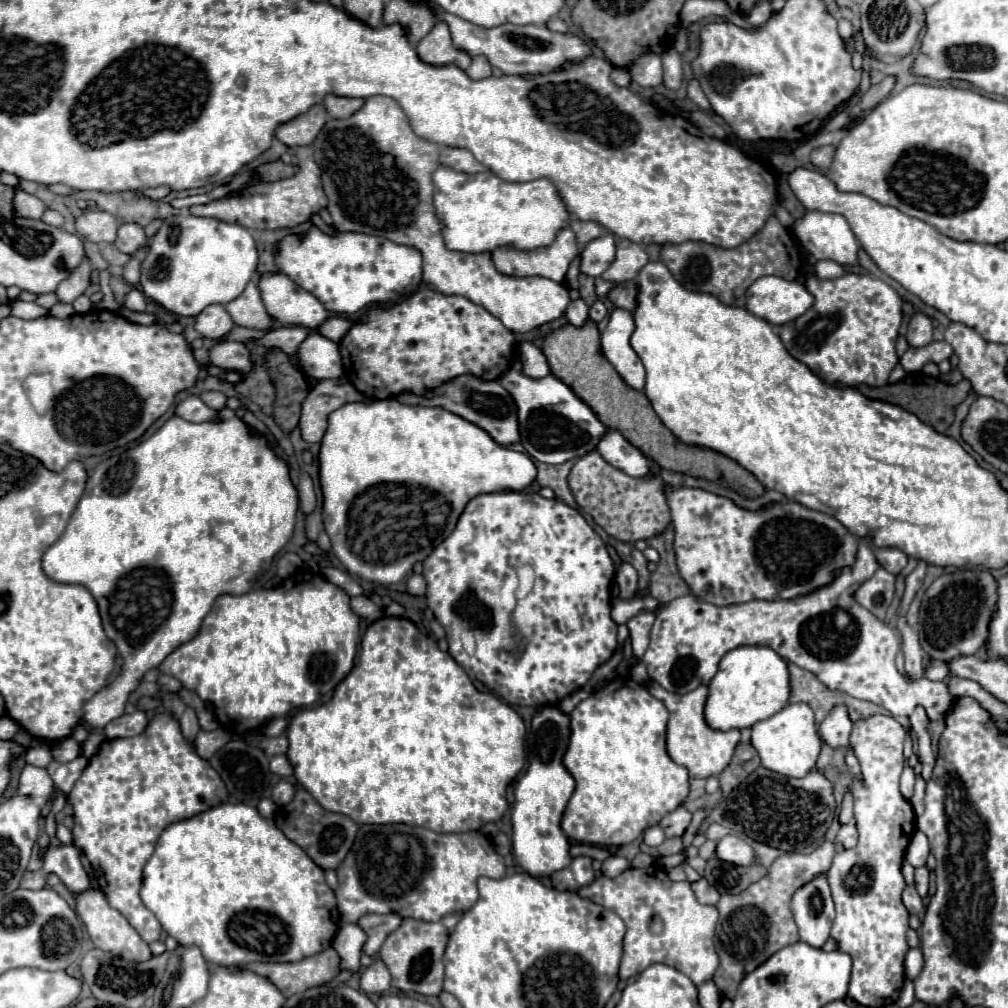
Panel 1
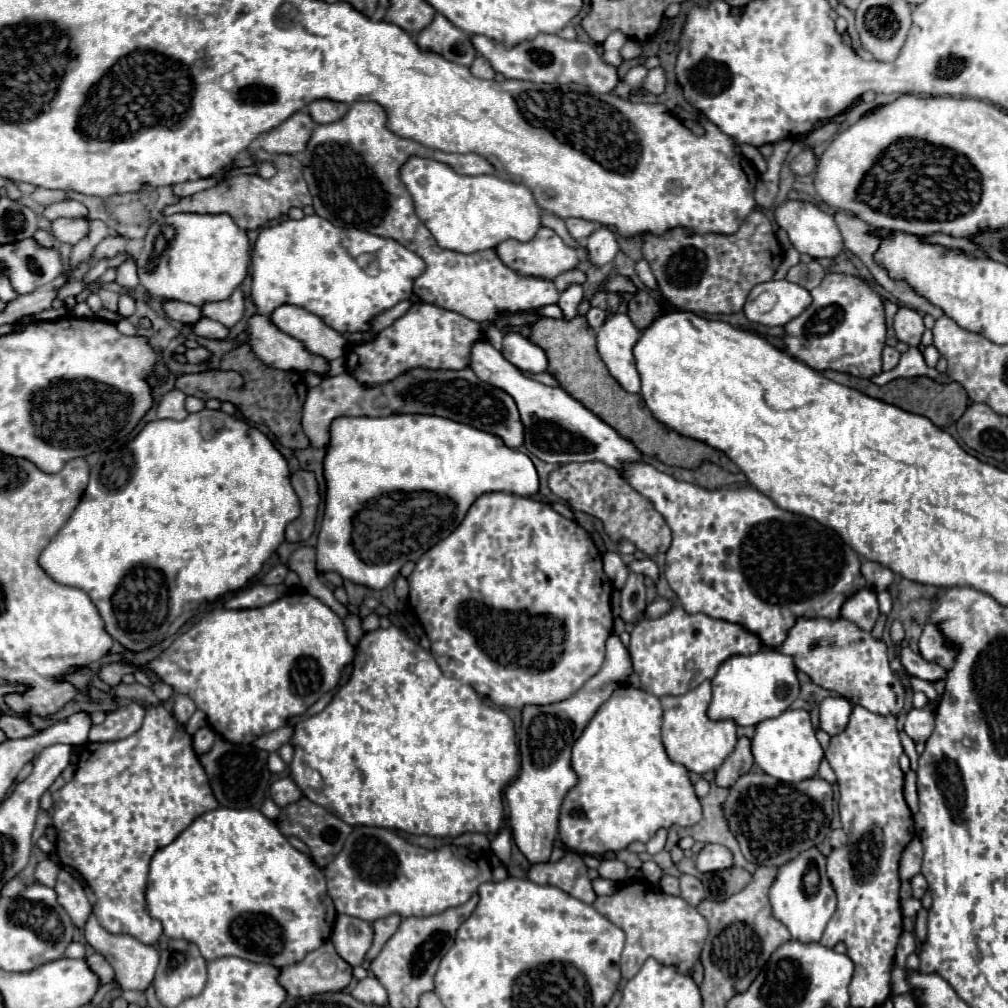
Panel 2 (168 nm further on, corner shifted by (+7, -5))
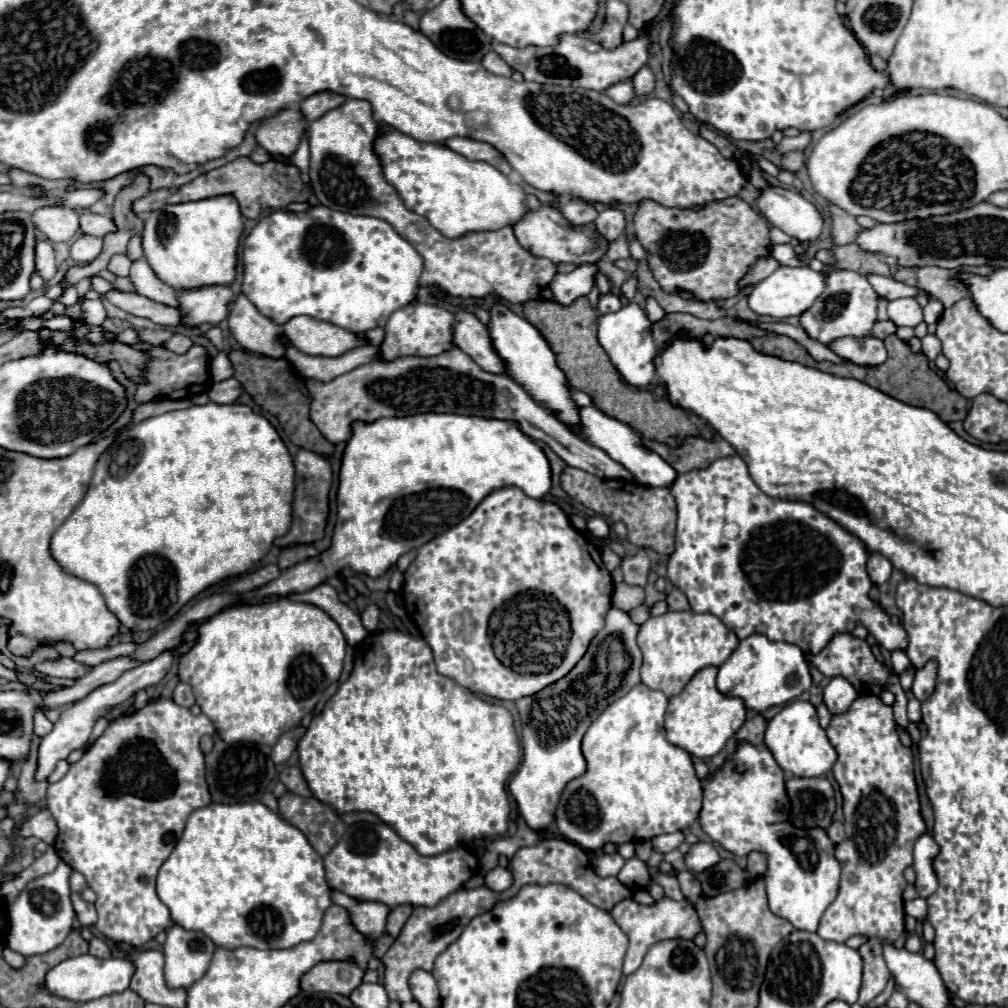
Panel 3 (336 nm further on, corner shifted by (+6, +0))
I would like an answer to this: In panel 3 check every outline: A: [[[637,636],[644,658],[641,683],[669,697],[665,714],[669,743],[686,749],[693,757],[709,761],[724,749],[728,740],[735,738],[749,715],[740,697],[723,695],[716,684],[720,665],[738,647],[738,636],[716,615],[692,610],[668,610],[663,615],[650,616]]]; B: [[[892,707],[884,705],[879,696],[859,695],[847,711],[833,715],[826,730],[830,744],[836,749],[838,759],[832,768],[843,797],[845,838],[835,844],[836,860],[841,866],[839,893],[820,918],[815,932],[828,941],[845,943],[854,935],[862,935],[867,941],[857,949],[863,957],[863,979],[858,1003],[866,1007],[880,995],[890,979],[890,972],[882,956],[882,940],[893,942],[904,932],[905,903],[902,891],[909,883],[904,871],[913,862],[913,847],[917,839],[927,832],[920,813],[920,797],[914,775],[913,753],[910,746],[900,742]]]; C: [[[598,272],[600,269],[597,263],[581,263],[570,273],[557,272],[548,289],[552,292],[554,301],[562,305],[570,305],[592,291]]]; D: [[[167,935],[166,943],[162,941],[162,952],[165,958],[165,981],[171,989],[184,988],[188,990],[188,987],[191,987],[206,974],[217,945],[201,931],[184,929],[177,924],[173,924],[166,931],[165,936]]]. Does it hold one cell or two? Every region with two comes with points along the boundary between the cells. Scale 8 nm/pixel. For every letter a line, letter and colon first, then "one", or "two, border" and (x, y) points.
A: two, border (718, 668), (713, 665), (704, 666), (677, 694), (669, 697)
B: one
C: one
D: one

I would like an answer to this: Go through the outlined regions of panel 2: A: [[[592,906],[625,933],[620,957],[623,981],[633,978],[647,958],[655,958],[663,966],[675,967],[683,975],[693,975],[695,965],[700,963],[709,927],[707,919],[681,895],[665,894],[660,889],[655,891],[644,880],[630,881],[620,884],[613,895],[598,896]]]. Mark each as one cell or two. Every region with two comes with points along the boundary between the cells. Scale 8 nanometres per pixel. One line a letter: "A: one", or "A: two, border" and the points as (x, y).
A: one

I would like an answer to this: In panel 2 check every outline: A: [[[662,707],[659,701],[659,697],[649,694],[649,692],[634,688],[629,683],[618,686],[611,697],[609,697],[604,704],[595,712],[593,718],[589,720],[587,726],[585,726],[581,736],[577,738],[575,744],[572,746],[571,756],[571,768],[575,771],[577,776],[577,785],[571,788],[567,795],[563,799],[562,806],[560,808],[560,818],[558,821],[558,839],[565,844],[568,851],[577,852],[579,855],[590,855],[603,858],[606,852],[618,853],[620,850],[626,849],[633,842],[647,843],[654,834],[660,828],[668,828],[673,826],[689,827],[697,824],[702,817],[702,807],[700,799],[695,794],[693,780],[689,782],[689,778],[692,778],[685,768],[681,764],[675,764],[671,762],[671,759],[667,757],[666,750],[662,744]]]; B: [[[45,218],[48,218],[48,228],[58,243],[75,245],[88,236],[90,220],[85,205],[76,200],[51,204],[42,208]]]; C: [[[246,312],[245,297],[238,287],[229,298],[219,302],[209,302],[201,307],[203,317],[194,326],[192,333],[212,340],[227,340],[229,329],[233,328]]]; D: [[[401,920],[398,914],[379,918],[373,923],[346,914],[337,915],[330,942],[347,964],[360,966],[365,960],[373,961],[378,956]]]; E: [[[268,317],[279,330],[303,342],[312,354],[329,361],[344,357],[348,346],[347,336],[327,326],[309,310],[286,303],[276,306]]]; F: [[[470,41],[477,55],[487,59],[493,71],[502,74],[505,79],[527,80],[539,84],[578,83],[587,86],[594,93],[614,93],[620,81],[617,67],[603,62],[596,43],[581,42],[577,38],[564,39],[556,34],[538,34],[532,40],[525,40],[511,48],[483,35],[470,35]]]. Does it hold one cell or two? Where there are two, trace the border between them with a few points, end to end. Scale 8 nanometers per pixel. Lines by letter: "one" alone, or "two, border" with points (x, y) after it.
A: one
B: two, border (87, 217), (57, 217), (50, 223)
C: two, border (203, 317), (220, 321), (228, 329)
D: two, border (371, 923), (373, 935), (369, 949), (365, 953), (366, 959)
E: one
F: one

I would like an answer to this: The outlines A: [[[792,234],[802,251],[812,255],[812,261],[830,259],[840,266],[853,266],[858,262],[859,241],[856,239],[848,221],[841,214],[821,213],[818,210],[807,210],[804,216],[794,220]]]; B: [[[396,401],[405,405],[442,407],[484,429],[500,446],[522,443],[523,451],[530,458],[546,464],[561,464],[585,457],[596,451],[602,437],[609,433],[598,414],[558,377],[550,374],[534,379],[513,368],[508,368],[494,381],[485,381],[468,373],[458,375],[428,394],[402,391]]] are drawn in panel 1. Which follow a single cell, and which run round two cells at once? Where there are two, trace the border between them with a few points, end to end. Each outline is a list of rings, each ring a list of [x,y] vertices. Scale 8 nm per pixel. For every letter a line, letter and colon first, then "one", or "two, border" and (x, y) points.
A: one
B: two, border (497, 380), (511, 396), (517, 408), (520, 441)

